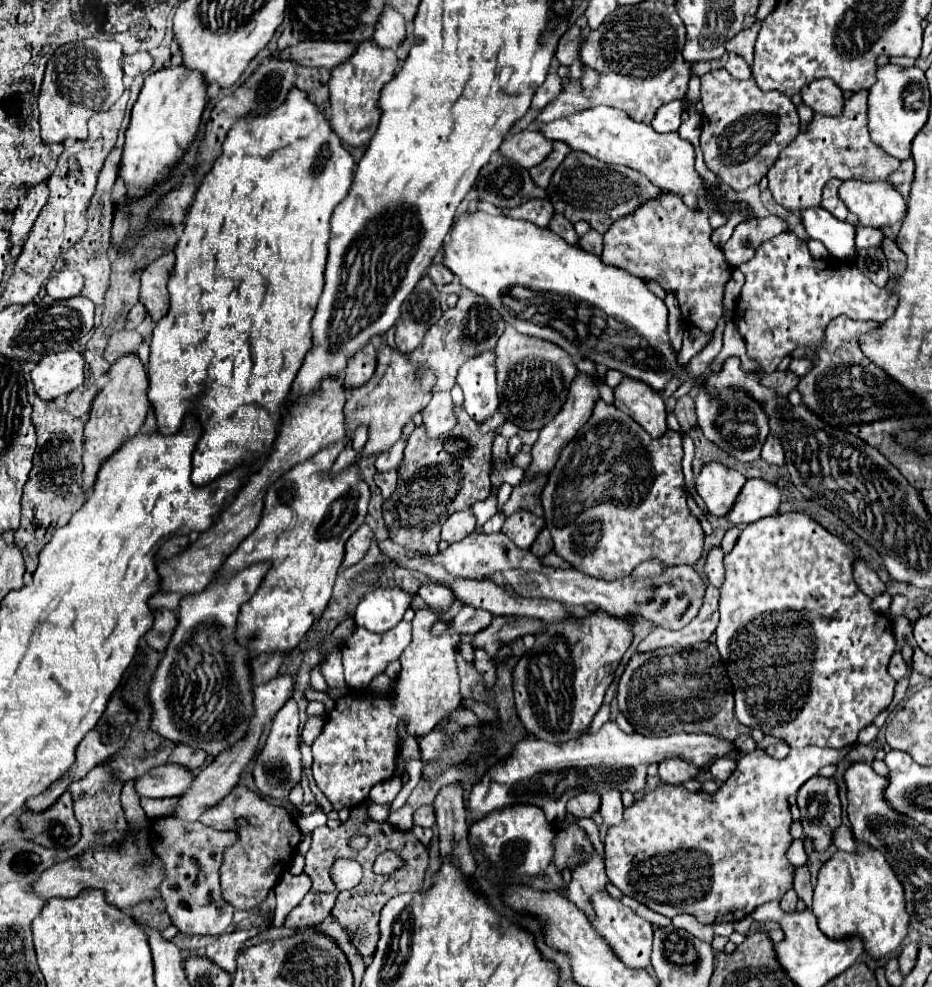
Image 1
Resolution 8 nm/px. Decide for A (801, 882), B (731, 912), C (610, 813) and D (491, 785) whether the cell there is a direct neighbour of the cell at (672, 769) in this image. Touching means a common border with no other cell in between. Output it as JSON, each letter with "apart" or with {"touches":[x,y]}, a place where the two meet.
{"A":"apart","B":{"touches":[671,785]},"C":"apart","D":{"touches":[682,759]}}

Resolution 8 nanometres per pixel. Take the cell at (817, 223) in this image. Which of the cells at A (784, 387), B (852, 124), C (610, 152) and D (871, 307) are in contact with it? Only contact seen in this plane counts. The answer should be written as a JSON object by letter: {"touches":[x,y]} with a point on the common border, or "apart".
{"A":"apart","B":{"touches":[809,207]},"C":"apart","D":{"touches":[836,258]}}

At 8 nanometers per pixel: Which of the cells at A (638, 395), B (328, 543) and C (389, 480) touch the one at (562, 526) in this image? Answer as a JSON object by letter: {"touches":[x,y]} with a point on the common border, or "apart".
{"A":{"touches":[639,423]},"B":"apart","C":"apart"}

